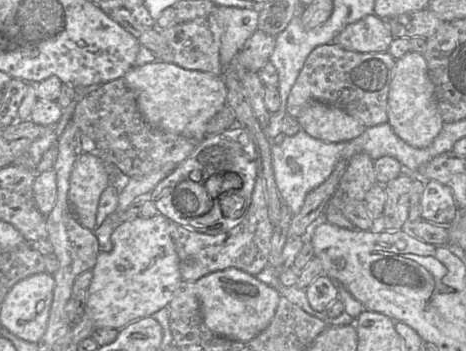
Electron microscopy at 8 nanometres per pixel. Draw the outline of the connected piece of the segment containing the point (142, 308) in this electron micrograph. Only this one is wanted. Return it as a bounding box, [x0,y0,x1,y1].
[84,214,181,330]

